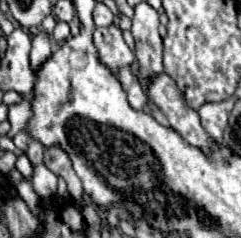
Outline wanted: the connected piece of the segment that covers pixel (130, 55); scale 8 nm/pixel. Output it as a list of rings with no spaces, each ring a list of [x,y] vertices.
[[[112,24],[108,28],[96,28],[94,30],[94,46],[98,50],[100,62],[106,68],[110,68],[112,72],[130,68],[134,62],[134,52],[124,42],[122,32],[116,24]]]

